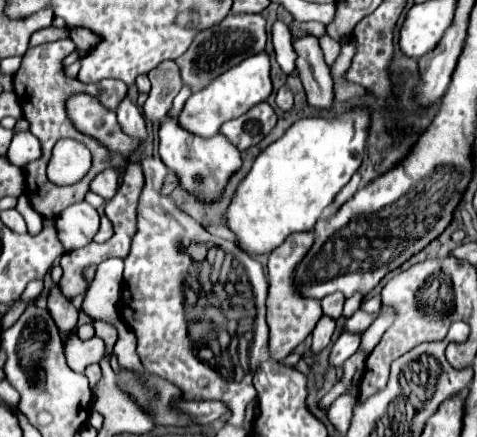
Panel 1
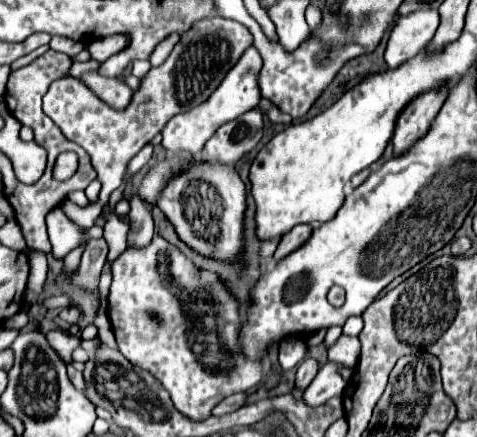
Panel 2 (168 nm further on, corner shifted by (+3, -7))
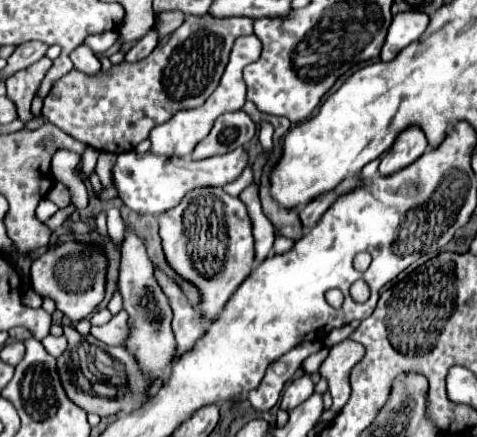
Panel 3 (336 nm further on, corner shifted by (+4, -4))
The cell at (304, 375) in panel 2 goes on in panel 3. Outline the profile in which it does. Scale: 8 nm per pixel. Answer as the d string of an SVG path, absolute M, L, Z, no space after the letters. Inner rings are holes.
M302 375L302 377L292 381L284 389L284 395L282 395L282 401L280 401L280 409L290 411L290 409L298 407L300 403L304 403L312 393L314 393L314 383L310 381L308 375Z

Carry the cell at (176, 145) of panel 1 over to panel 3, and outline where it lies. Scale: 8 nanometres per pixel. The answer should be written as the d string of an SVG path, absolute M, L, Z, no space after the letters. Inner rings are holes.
M220 187L194 189L178 207L166 211L160 219L160 239L164 257L174 273L200 291L200 303L196 309L206 319L216 317L238 285L252 273L252 221L246 205L238 197L224 193Z

